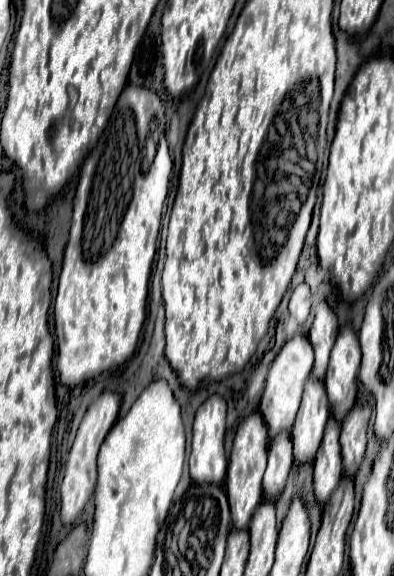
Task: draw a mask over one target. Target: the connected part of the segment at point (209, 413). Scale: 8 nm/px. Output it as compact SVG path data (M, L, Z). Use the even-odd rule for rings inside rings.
M213 394L209 396L197 410L195 420L193 420L193 438L191 438L191 456L189 456L189 474L193 482L203 484L219 484L225 478L227 472L227 458L223 452L223 436L225 436L225 414L227 414L227 404L221 396Z

